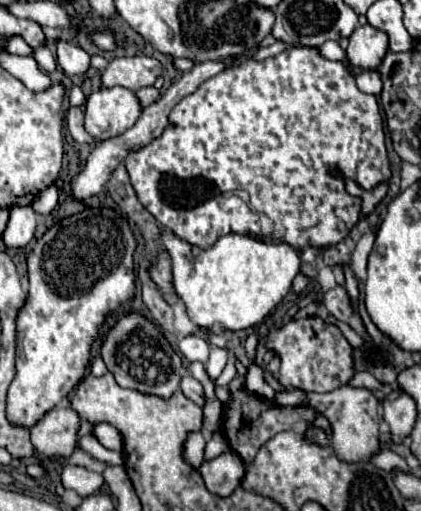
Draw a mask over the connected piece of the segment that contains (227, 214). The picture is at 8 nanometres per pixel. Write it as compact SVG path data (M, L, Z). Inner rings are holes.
M294 47L288 51L282 51L276 57L270 57L266 61L254 61L246 59L244 63L236 67L228 67L226 71L218 73L216 77L204 81L192 95L184 97L170 113L170 125L162 131L158 139L152 143L134 149L128 153L124 159L124 165L130 173L132 187L140 199L140 203L156 217L158 223L164 227L170 227L180 239L186 239L188 243L208 249L216 243L218 237L228 235L228 233L242 233L242 235L254 235L260 237L262 241L276 243L276 241L286 241L288 245L296 249L304 247L326 247L326 245L336 245L342 241L350 229L358 223L360 219L360 197L352 197L344 189L344 177L354 179L362 189L372 189L382 181L390 181L390 161L386 153L386 137L384 137L384 121L380 115L380 105L374 95L366 95L356 87L356 81L352 73L344 67L344 63L338 61L328 61L324 59L318 49L312 47ZM332 171L340 171L340 177L332 175ZM242 195L248 195L250 201L244 201Z

